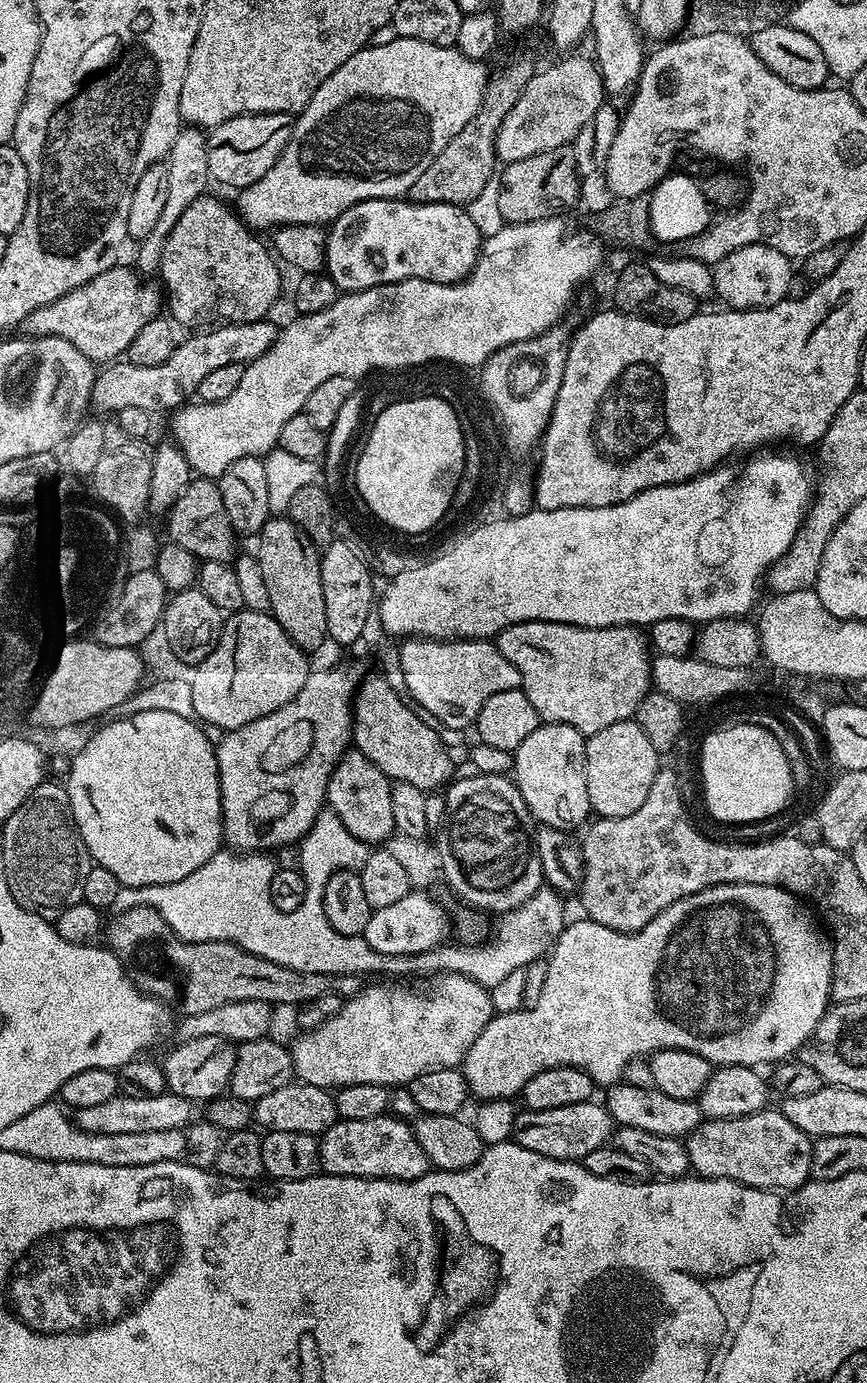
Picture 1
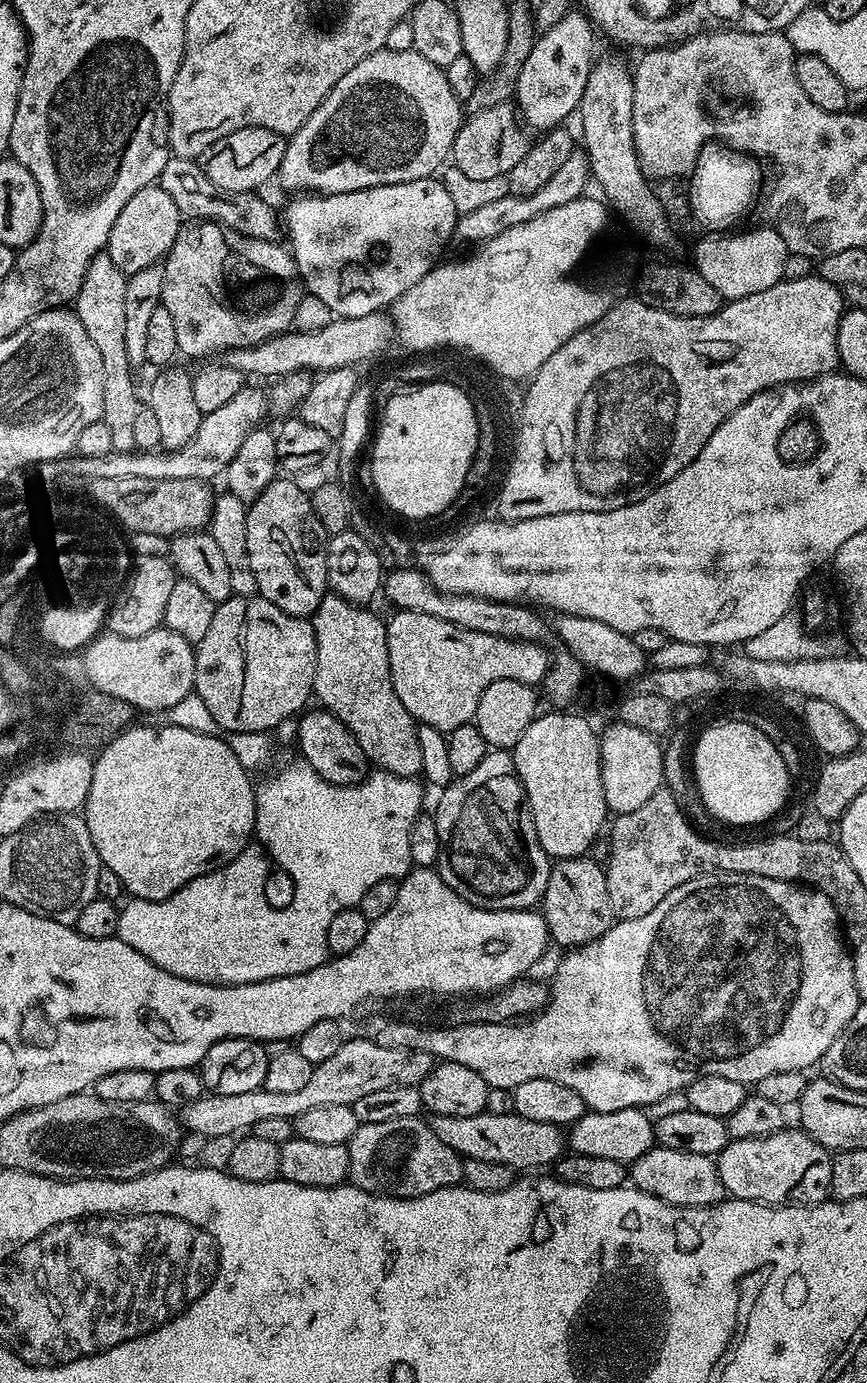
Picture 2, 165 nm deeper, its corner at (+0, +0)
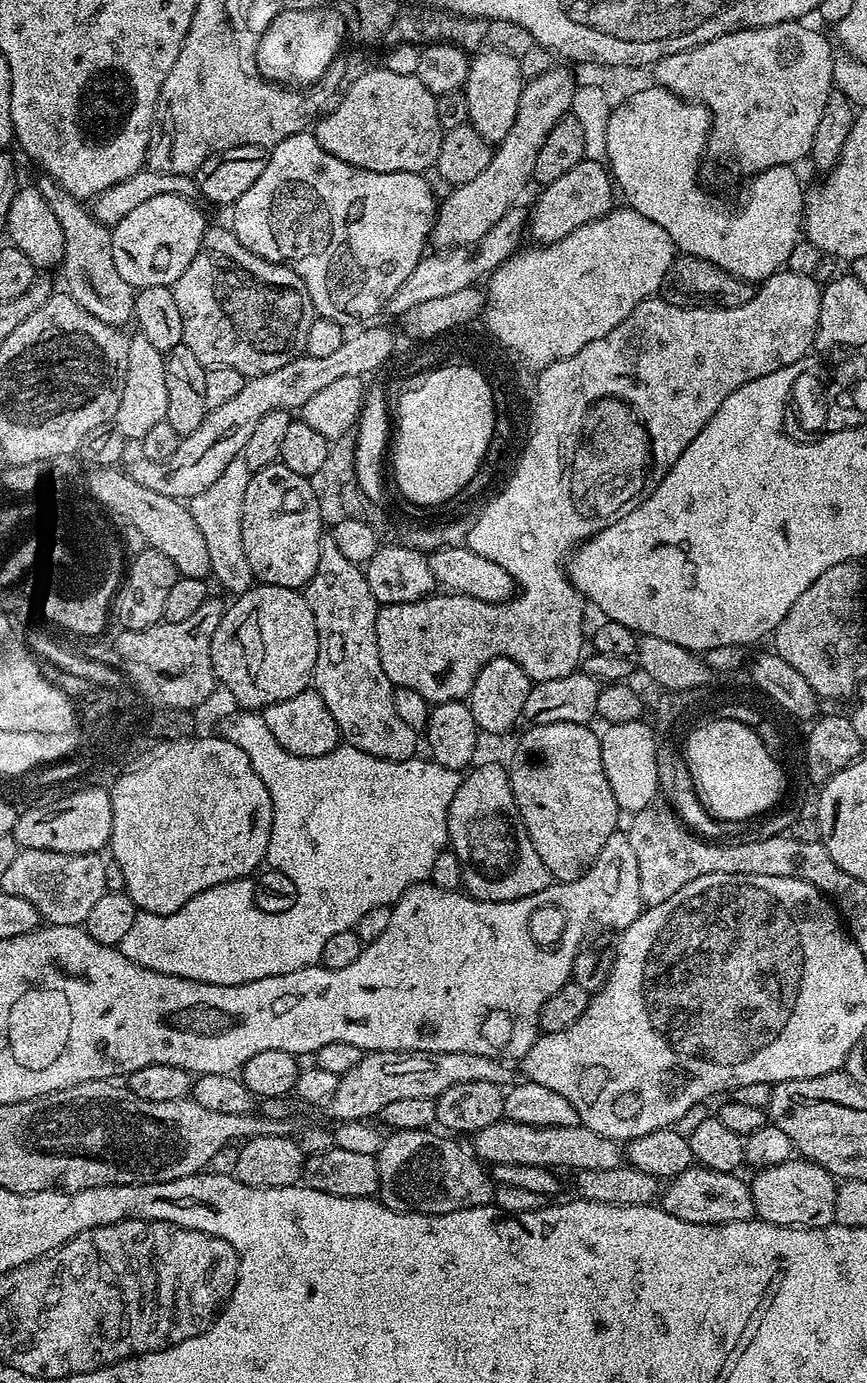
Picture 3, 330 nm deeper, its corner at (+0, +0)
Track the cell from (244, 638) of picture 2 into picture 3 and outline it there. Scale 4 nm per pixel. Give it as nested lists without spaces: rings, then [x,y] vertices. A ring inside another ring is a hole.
[[[257,583],[233,600],[236,601],[225,607],[222,622],[218,622],[218,630],[214,630],[214,638],[210,642],[210,658],[222,688],[244,710],[263,710],[286,698],[294,698],[294,694],[309,691],[312,671],[318,658],[318,630],[303,591]]]

